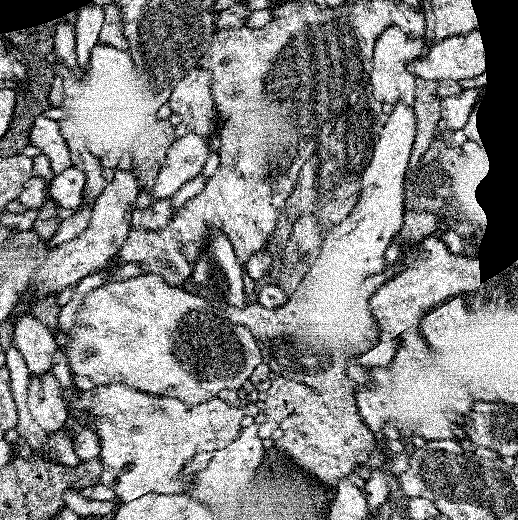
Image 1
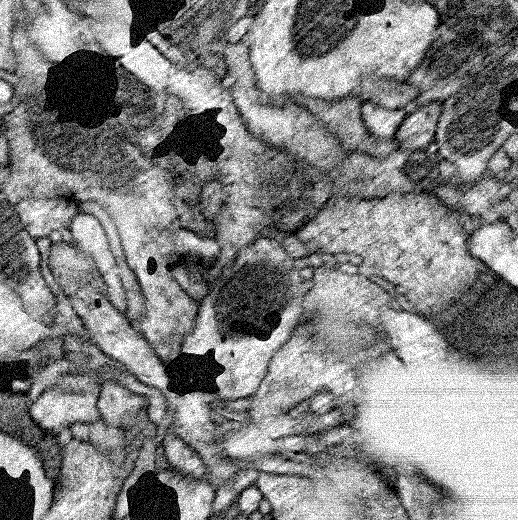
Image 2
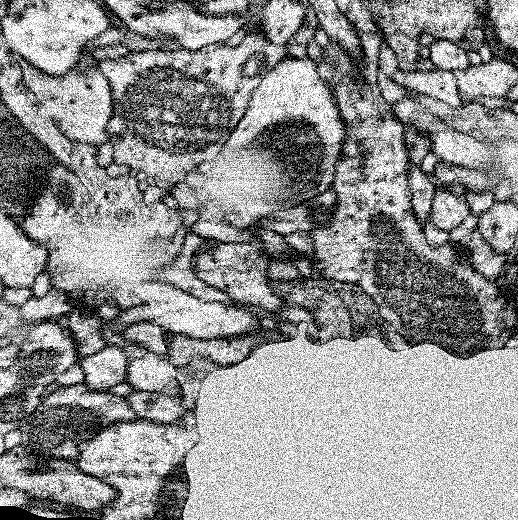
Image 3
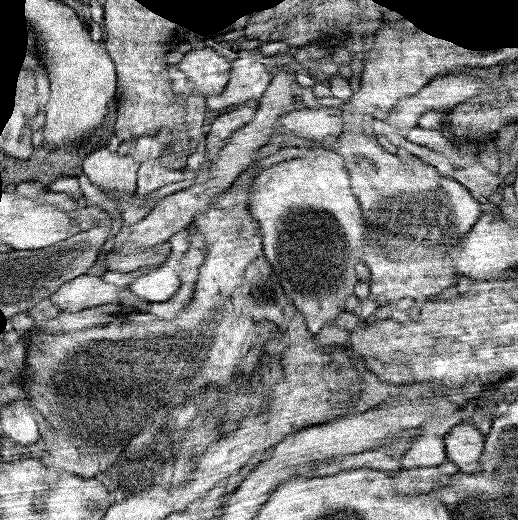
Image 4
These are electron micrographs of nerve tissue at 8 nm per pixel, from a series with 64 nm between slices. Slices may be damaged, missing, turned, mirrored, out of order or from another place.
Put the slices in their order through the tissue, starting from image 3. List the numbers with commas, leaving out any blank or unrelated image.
3, 4, 2, 1

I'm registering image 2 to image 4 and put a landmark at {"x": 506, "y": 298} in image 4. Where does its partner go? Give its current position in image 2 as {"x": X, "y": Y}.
{"x": 445, "y": 302}

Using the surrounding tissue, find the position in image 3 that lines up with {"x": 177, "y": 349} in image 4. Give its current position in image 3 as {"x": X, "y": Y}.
{"x": 409, "y": 270}

